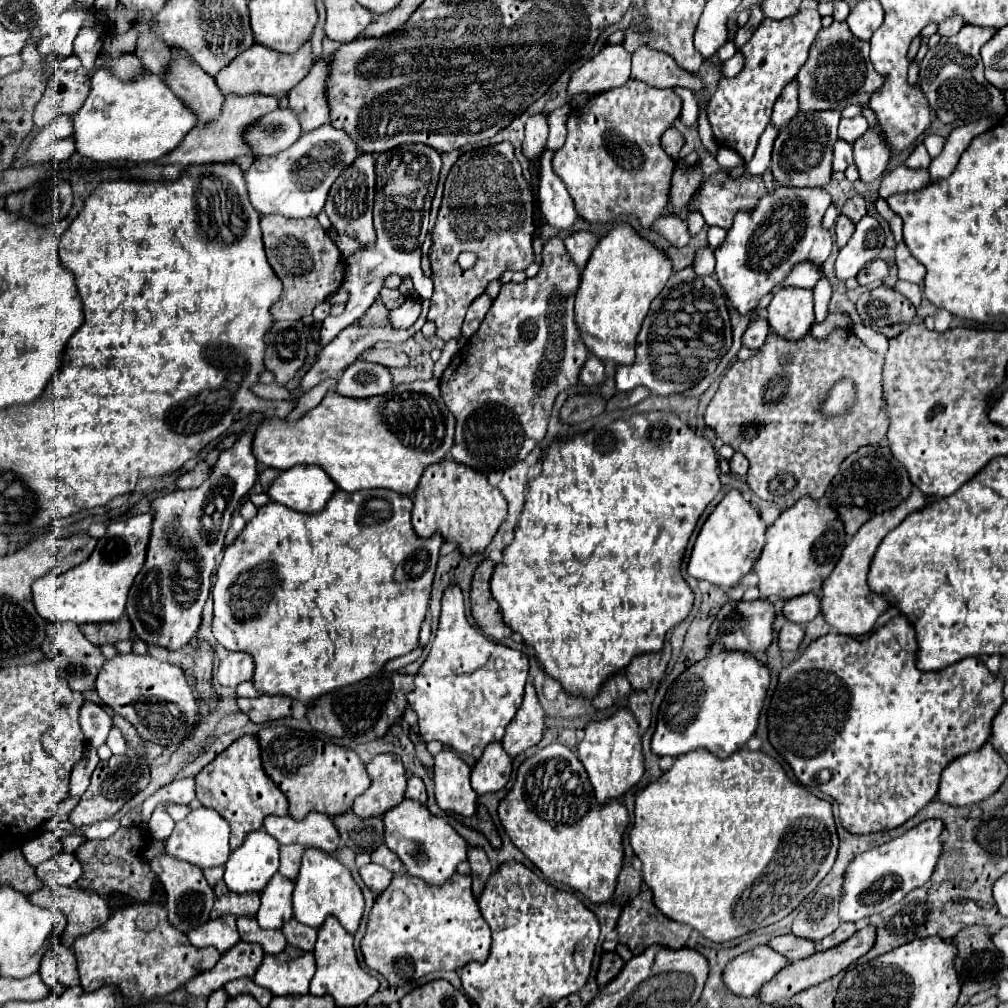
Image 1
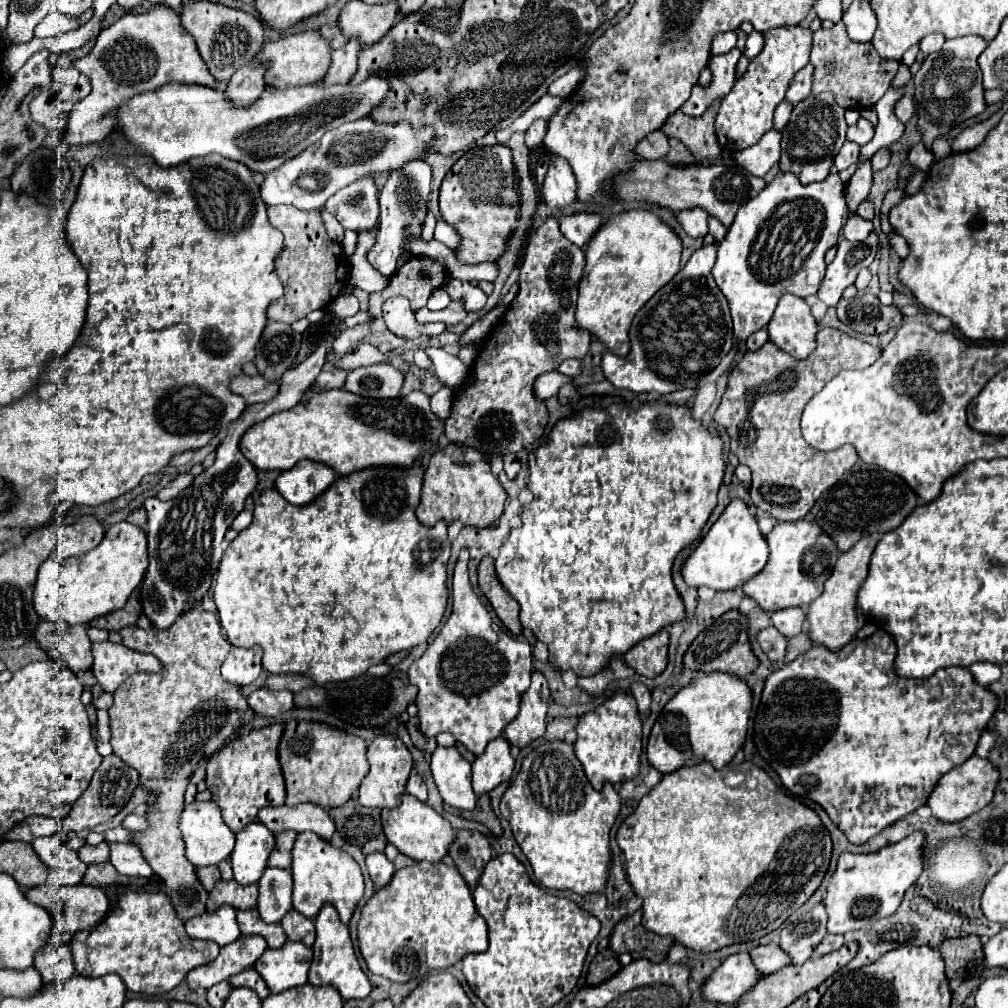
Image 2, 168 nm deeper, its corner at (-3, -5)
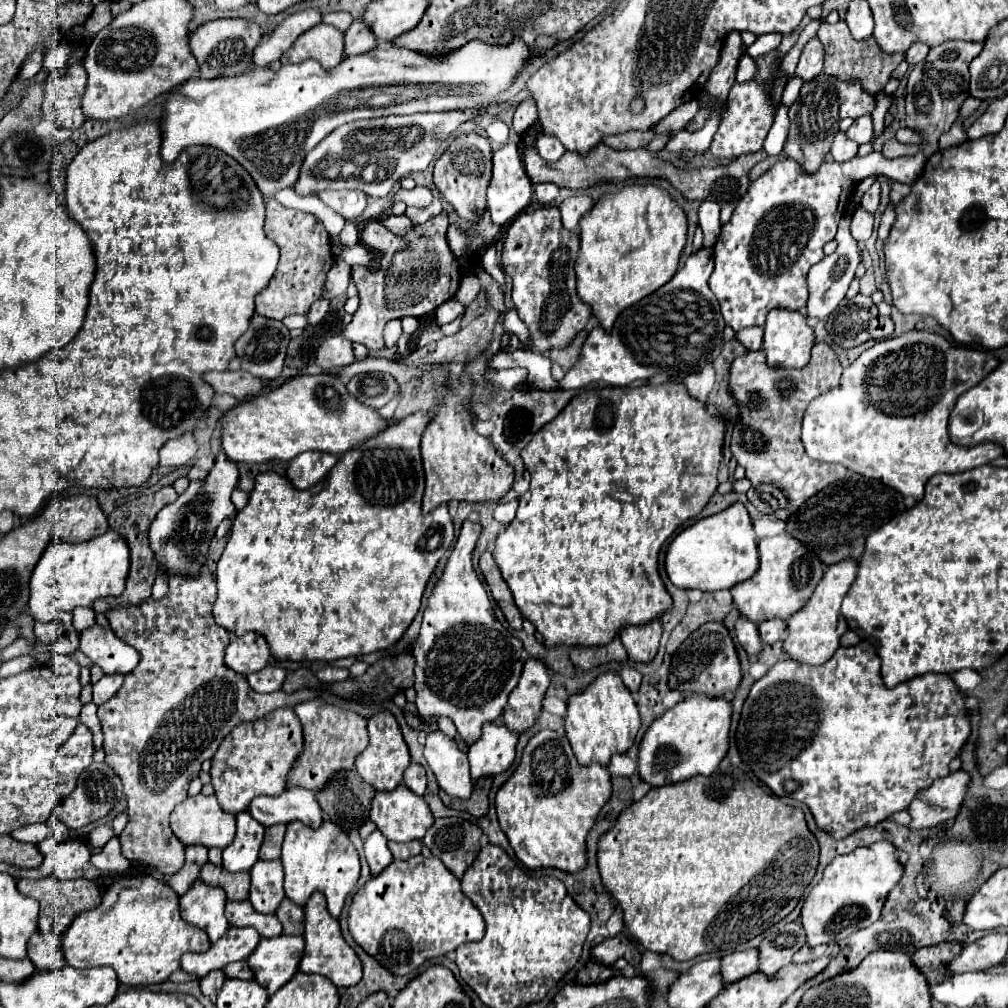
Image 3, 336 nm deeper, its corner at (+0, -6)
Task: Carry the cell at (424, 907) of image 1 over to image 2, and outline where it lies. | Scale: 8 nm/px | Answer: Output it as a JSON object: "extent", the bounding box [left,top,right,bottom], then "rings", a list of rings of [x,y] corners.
{"extent":[359,862,487,984],"rings":[[[415,862],[409,868],[397,870],[393,880],[367,900],[359,922],[359,950],[373,974],[403,984],[435,970],[447,970],[471,952],[485,952],[487,924],[479,916],[473,896],[455,866],[447,866],[443,862]]]}

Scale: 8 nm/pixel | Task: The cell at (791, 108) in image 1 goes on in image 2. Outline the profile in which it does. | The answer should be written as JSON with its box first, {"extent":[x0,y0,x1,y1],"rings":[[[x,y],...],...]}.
{"extent":[785,64,813,106],"rings":[[[807,64],[805,68],[801,68],[795,74],[795,78],[791,80],[791,86],[787,90],[787,96],[785,96],[785,100],[789,104],[795,106],[795,104],[799,104],[801,100],[805,100],[811,94],[811,76],[813,76],[813,66],[811,64]]]}

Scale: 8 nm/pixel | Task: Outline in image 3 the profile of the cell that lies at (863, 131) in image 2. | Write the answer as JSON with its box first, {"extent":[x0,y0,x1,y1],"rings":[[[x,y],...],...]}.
{"extent":[848,115,874,145],"rings":[[[864,115],[864,117],[854,119],[854,123],[852,123],[850,129],[848,129],[848,137],[850,137],[852,141],[856,141],[858,145],[872,141],[872,137],[874,137],[872,117],[870,117],[870,115]]]}

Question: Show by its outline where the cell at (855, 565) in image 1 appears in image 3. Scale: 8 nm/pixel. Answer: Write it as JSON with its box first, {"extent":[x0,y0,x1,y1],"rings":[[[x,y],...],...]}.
{"extent":[782,559,858,665],"rings":[[[852,559],[830,565],[824,571],[824,577],[818,583],[818,587],[814,589],[808,603],[798,613],[794,613],[792,617],[786,619],[788,635],[782,641],[782,651],[790,659],[800,661],[800,663],[808,663],[808,665],[824,665],[834,655],[834,651],[840,647],[840,637],[848,629],[846,619],[840,613],[840,605],[842,605],[842,599],[848,593],[854,577],[856,577],[856,569],[858,569],[858,565]]]}

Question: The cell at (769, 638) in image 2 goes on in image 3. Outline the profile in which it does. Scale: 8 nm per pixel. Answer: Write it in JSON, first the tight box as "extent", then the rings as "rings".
{"extent":[734,617,762,655],"rings":[[[740,617],[734,623],[734,633],[738,643],[744,647],[744,651],[748,655],[758,655],[762,651],[762,641],[758,635],[758,627],[752,621],[744,621],[744,617]]]}

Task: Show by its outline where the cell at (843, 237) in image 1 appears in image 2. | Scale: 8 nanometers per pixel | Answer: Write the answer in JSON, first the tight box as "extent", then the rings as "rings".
{"extent":[843,214,873,242],"rings":[[[851,214],[843,226],[843,236],[849,240],[849,242],[863,242],[867,240],[869,232],[873,230],[873,224],[863,220],[861,216],[857,214]]]}

